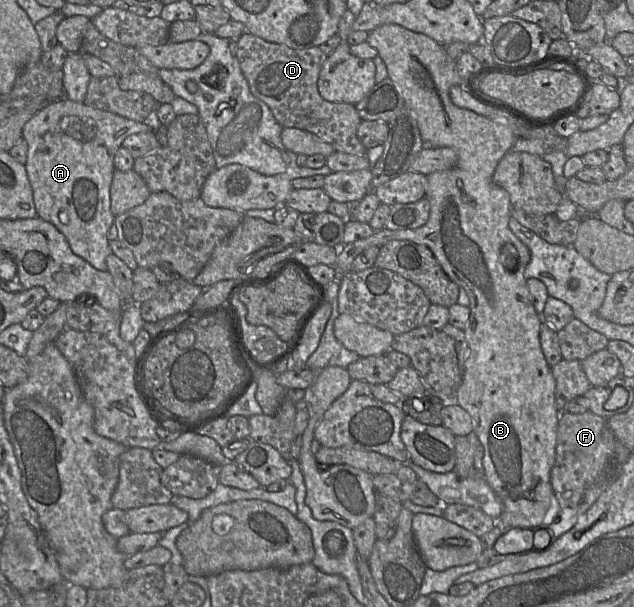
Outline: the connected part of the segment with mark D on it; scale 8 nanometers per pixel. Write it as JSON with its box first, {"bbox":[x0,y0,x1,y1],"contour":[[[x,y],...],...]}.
{"bbox":[236,31,368,156],"contour":[[[247,31],[236,39],[236,44],[236,57],[251,93],[270,108],[273,116],[283,128],[298,128],[308,131],[330,144],[335,151],[366,156],[368,149],[357,137],[357,128],[362,119],[355,106],[349,103],[329,102],[323,99],[318,91],[319,73],[328,56],[319,47],[293,49],[285,44],[268,42]]]}

